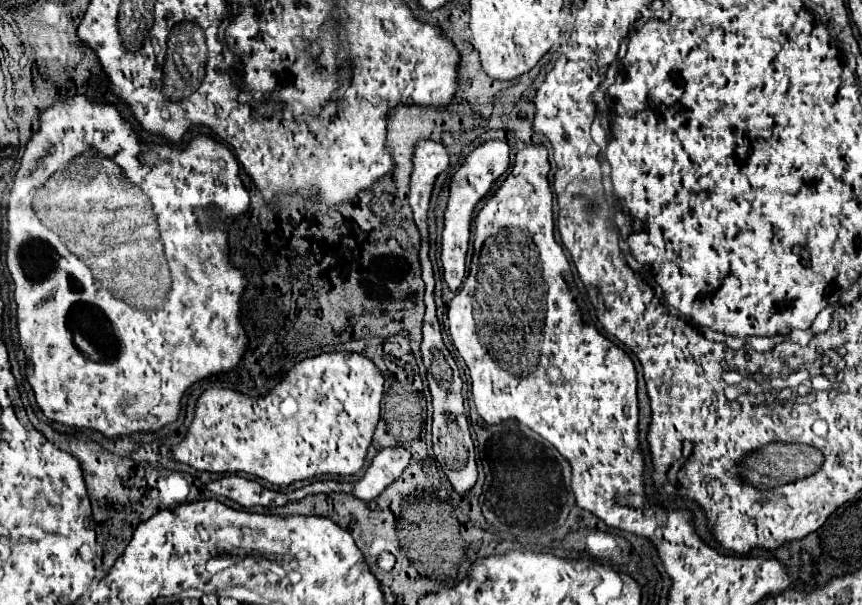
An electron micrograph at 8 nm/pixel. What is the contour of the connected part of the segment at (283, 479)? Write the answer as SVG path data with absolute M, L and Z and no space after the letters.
M322 353L294 365L286 377L266 395L248 397L230 389L210 387L196 403L196 417L182 443L174 447L174 459L210 473L248 473L272 485L290 485L316 475L354 475L362 469L380 419L384 377L380 369L360 353Z

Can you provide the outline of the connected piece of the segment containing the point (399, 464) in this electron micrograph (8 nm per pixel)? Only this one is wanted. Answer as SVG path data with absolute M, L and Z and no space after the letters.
M394 445L384 447L376 453L370 467L366 469L364 477L354 483L354 495L362 501L376 499L394 479L402 475L402 471L408 467L412 455L406 447Z

